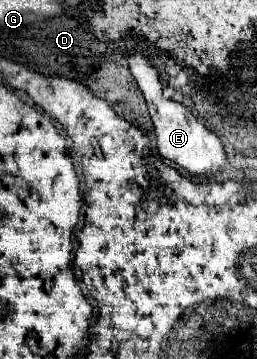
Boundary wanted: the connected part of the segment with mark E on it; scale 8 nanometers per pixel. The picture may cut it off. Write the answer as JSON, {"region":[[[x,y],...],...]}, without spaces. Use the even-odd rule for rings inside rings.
{"region":[[[130,52],[128,54],[128,66],[130,66],[130,72],[132,72],[138,88],[142,90],[142,94],[146,98],[148,112],[152,116],[156,136],[158,136],[160,156],[176,162],[178,166],[186,168],[192,174],[206,174],[206,172],[214,174],[214,172],[222,170],[226,164],[226,152],[224,152],[220,138],[214,132],[210,132],[204,124],[200,124],[192,116],[188,106],[178,104],[174,100],[166,100],[162,96],[162,82],[160,82],[160,74],[154,68],[154,64],[142,52]]]}

